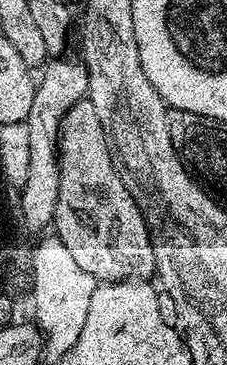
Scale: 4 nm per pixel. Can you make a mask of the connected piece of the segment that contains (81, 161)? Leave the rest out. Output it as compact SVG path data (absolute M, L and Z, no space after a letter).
M87 99L79 101L68 110L60 126L60 176L58 177L58 201L54 209L54 235L70 249L74 261L97 281L139 279L148 281L156 274L154 249L148 233L148 223L138 205L130 197L122 177L116 171L116 163L102 133L102 121L94 113L94 105Z

